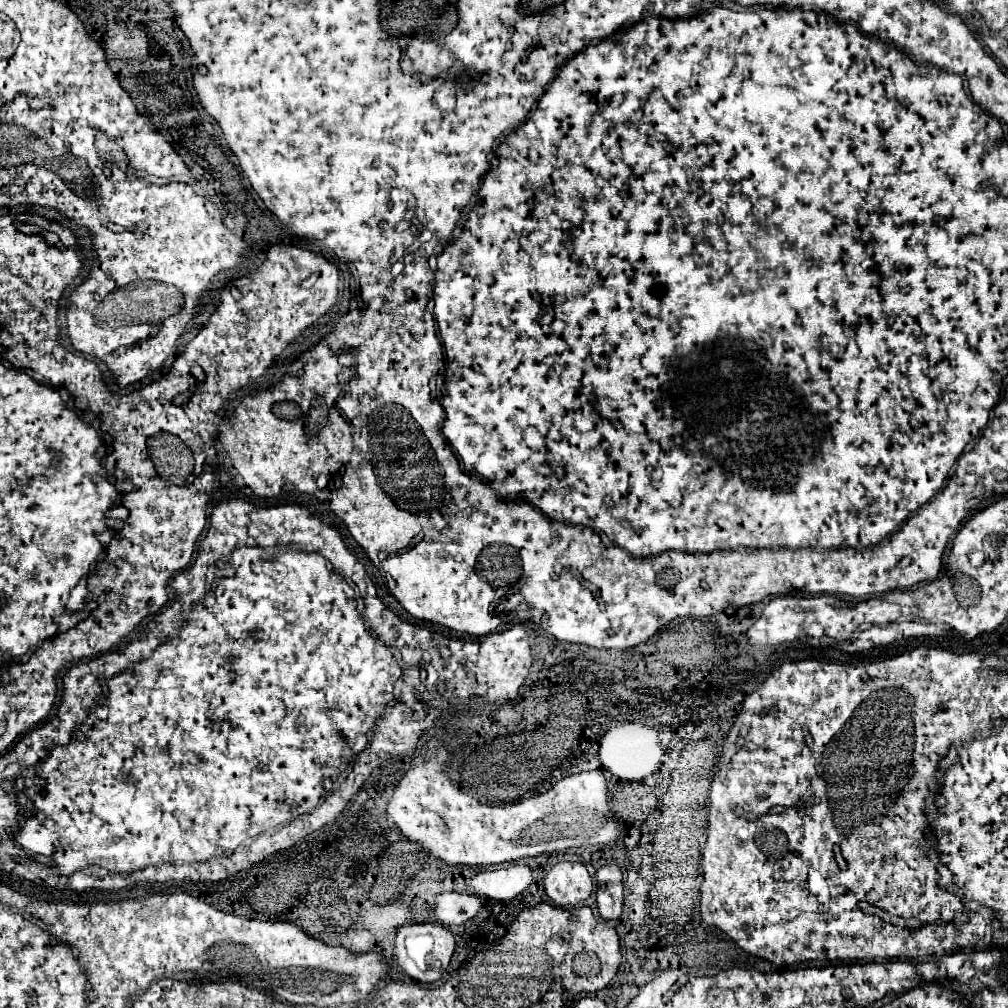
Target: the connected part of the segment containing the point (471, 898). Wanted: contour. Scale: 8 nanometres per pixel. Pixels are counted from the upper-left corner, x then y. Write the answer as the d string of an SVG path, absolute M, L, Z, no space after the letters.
M443 892L437 898L437 918L445 924L445 926L453 926L453 924L461 924L471 920L479 908L483 906L483 900L475 894L467 894L467 892Z

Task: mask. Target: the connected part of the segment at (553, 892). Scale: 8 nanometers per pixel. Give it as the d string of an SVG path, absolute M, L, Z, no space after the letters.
M559 862L545 876L545 892L557 906L577 906L593 892L587 868L579 862Z

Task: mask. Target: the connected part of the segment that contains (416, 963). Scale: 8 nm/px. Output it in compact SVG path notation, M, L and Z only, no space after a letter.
M409 924L403 926L395 938L395 962L417 982L435 982L449 966L453 950L455 938L441 924Z

